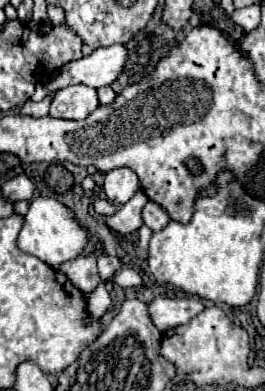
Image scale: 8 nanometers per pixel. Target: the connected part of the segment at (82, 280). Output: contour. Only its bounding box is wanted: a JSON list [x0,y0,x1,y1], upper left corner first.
[59,254,99,294]

